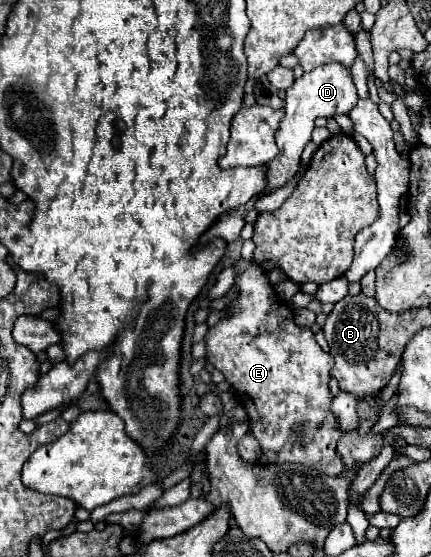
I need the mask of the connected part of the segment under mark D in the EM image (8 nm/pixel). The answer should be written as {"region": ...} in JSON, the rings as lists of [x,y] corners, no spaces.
{"region":[[[325,64],[321,68],[315,68],[313,72],[305,72],[301,78],[297,78],[293,88],[287,90],[285,116],[283,116],[279,132],[275,136],[279,154],[267,164],[267,174],[265,174],[267,186],[261,194],[271,194],[295,178],[299,164],[301,164],[301,152],[303,152],[305,144],[311,140],[311,132],[315,128],[315,118],[319,118],[319,116],[331,118],[335,114],[347,114],[353,108],[353,104],[357,104],[357,100],[359,100],[359,96],[357,96],[355,84],[351,80],[351,72],[347,68],[341,68],[339,64]]]}

